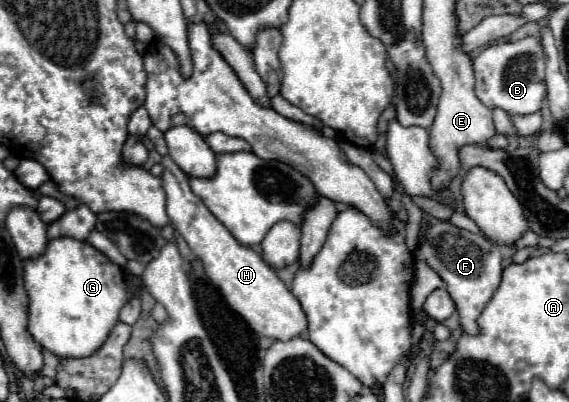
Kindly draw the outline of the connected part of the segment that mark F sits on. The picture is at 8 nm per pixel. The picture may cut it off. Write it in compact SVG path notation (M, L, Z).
M439 222L425 230L425 242L421 242L415 248L415 258L421 258L443 278L449 296L453 298L457 312L461 316L461 328L467 334L477 334L479 332L477 318L501 282L503 272L501 248L497 244L491 244L481 234L467 232L449 222Z

